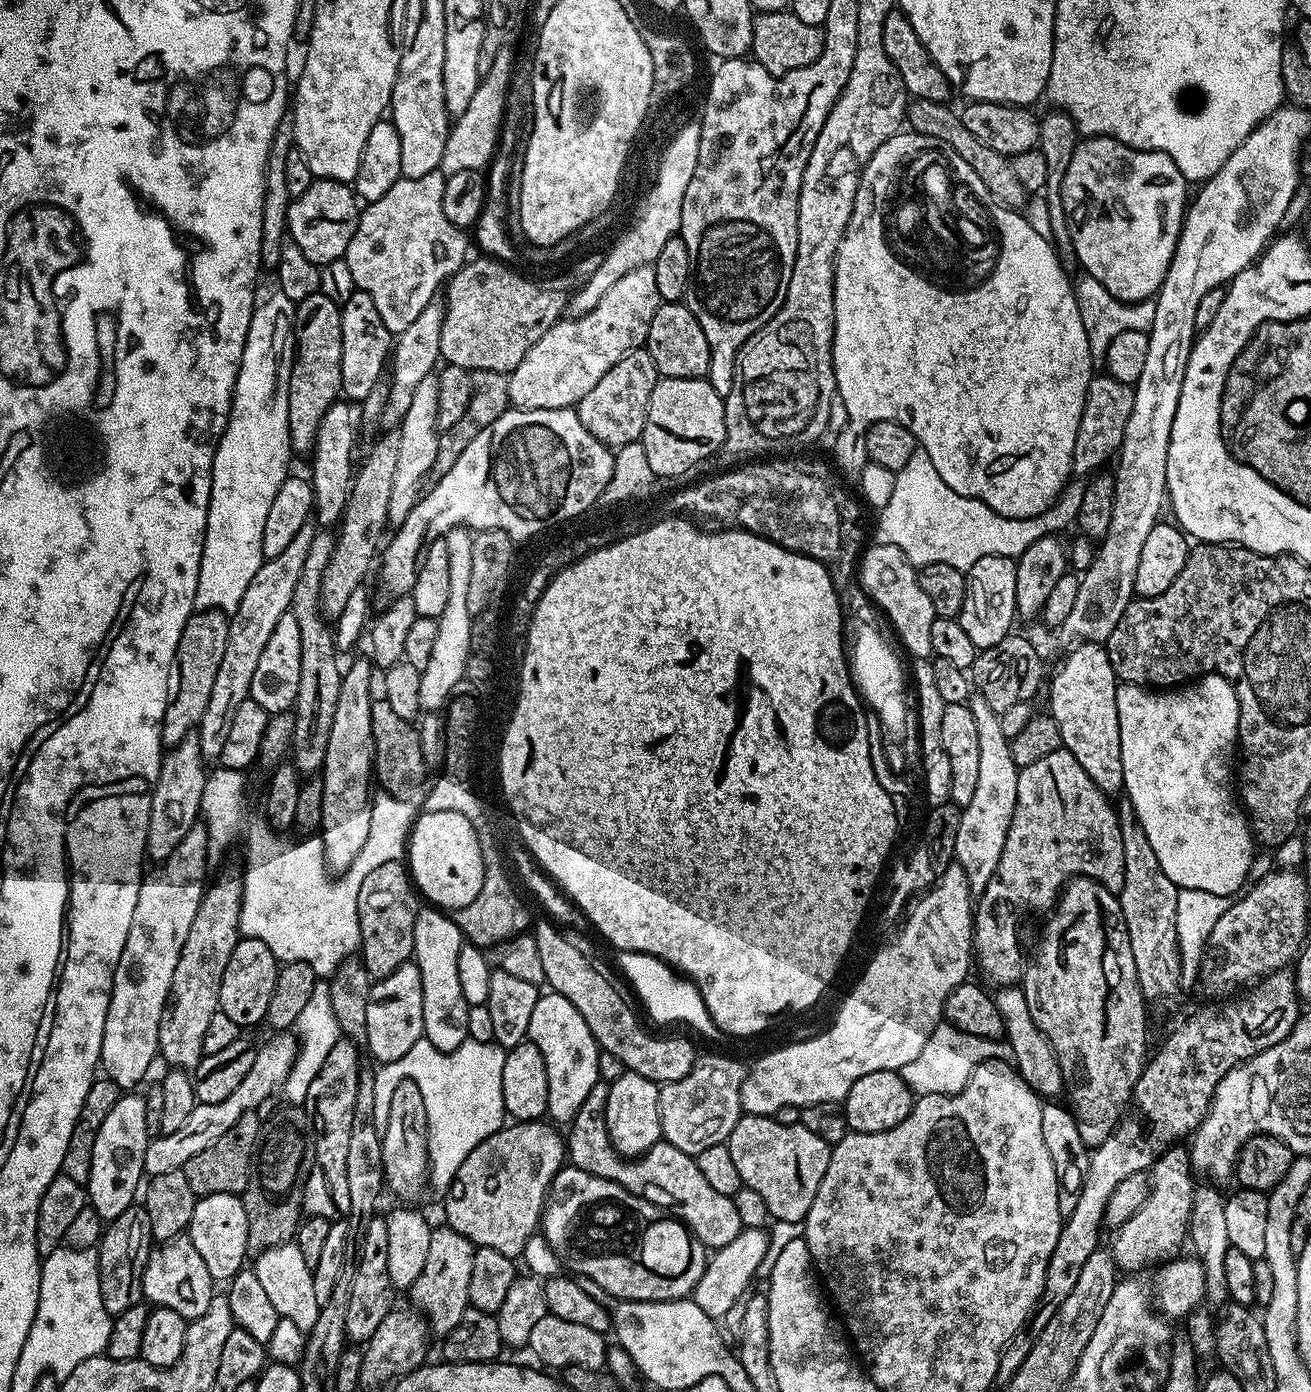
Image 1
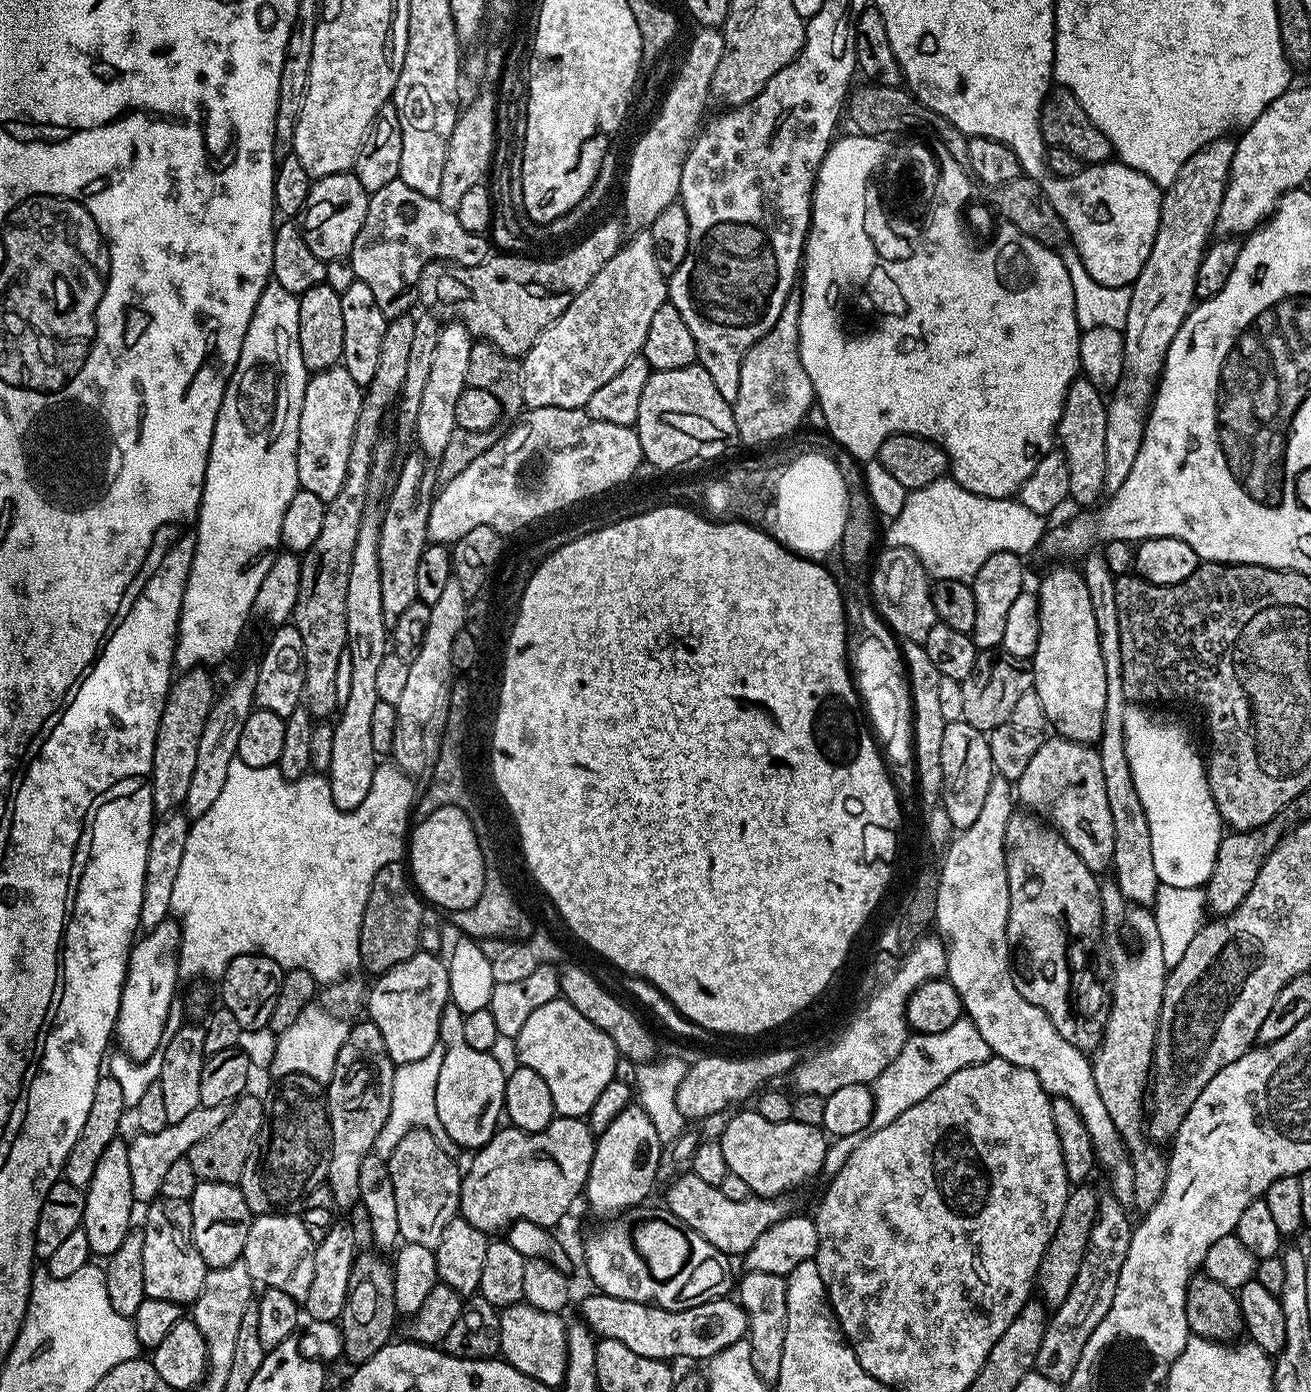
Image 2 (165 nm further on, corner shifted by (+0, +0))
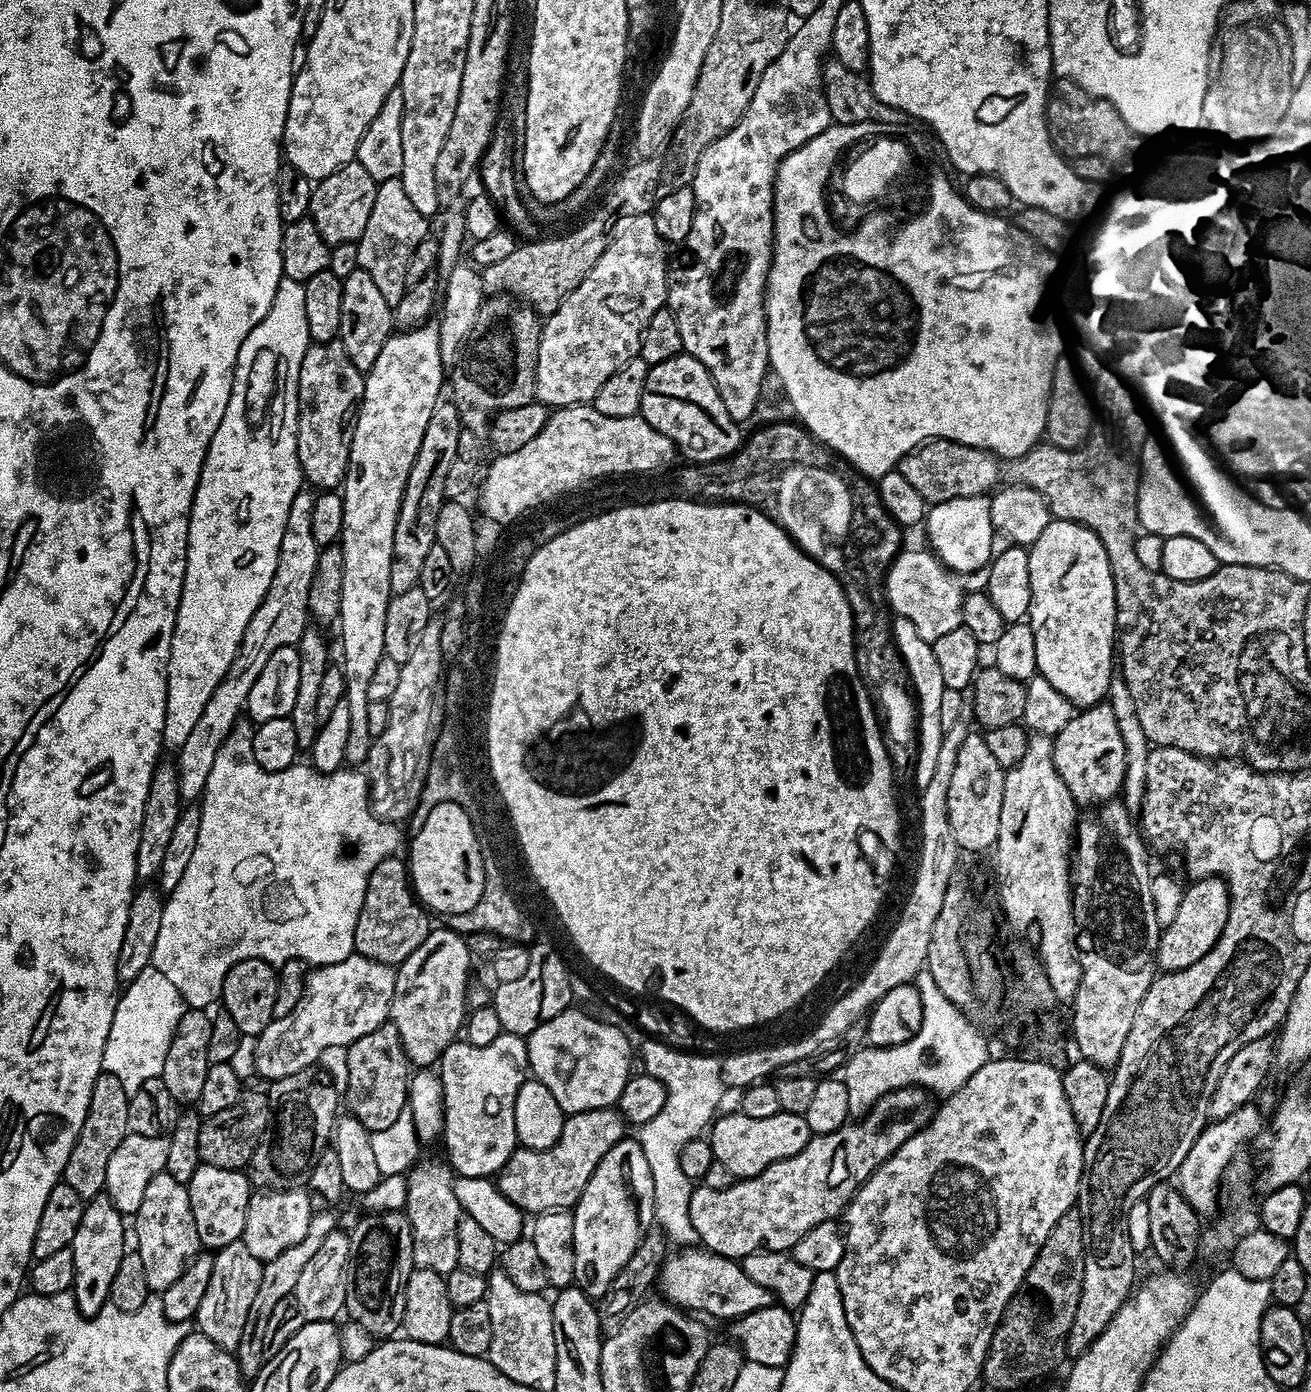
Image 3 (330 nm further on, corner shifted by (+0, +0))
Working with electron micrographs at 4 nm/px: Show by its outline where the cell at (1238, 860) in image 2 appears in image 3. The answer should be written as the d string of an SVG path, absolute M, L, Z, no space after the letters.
M1207 876L1202 880L1192 880L1189 885L1183 889L1173 922L1164 926L1160 933L1155 958L1157 969L1161 973L1186 970L1194 966L1198 958L1206 958L1228 921L1230 894L1225 880L1218 876Z

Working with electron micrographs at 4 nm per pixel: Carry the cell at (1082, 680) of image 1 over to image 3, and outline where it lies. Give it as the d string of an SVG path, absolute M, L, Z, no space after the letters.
M1049 519L1046 530L1028 548L1028 561L1030 562L1030 606L1026 623L1032 628L1034 634L1034 654L1036 655L1036 670L1039 676L1046 678L1058 694L1062 694L1077 709L1083 710L1101 703L1107 697L1108 687L1114 679L1114 641L1116 638L1116 591L1114 590L1115 578L1112 577L1110 562L1106 550L1100 539L1089 528L1075 524L1069 520Z

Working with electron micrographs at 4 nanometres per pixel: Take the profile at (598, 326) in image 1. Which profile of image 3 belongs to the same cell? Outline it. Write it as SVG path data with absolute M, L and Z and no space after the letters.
M634 214L618 222L612 240L606 246L602 258L594 262L590 274L543 321L538 342L538 362L536 363L535 399L550 410L574 406L575 404L592 404L598 390L606 383L606 378L626 362L640 355L642 334L646 322L654 318L658 309L665 307L668 298L669 261L664 261L666 245L660 239L658 229L654 226L651 214Z

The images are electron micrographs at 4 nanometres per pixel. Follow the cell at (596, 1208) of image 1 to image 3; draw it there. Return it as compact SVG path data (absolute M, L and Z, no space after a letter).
M684 1246L676 1252L678 1253L673 1258L671 1255L670 1262L660 1269L658 1277L658 1288L664 1291L661 1292L663 1299L676 1307L703 1314L705 1317L717 1316L720 1320L731 1322L739 1316L774 1304L772 1293L758 1286L754 1278L748 1277L737 1261L717 1256L700 1246Z

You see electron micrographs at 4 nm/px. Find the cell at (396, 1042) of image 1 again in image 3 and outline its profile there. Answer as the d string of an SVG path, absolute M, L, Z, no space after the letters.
M447 926L433 927L428 937L396 968L394 998L390 1002L390 1022L398 1026L409 1065L432 1066L461 1035L466 1019L466 983L472 952L463 935Z

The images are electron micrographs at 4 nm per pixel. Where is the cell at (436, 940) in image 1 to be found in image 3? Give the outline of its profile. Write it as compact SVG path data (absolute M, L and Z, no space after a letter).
M501 1032L498 1038L494 1038L494 1042L490 1042L490 1046L474 1046L463 1038L453 1040L450 1046L446 1046L446 1050L440 1056L438 1061L438 1075L441 1080L441 1090L444 1095L444 1130L442 1135L442 1143L448 1151L446 1160L456 1176L483 1176L495 1177L506 1166L506 1162L510 1158L510 1154L515 1152L518 1147L516 1139L516 1127L514 1126L514 1098L518 1098L518 1090L522 1086L524 1080L529 1079L530 1069L528 1066L528 1041L523 1036L515 1036L509 1032Z

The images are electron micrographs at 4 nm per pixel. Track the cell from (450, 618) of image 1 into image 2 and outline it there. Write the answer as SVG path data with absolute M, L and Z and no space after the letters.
M453 578L438 602L430 610L430 626L426 626L426 638L416 657L408 665L410 675L396 703L396 729L390 753L391 763L413 778L423 777L436 763L436 754L440 750L440 737L447 725L448 704L451 702L451 686L454 669L451 664L451 646L454 638L465 631L465 620L470 600L465 596L462 586Z

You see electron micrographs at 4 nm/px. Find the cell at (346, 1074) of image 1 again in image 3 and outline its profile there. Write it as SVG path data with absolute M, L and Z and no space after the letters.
M386 1022L378 1026L378 1030L370 1030L370 1034L362 1034L362 1038L349 1044L347 1049L349 1064L349 1084L346 1091L347 1111L354 1118L358 1118L358 1122L362 1122L362 1126L366 1126L371 1133L386 1130L388 1126L393 1126L400 1114L406 1111L408 1102L410 1065L408 1055L404 1053L402 1038L398 1038L398 1026Z

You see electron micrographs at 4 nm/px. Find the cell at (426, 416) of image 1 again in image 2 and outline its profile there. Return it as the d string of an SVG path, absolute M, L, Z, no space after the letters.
M459 322L445 323L438 334L430 374L427 375L427 383L423 387L414 437L415 443L417 445L420 443L419 451L429 458L440 457L442 450L446 450L446 446L450 443L450 434L456 432L455 403L458 402L458 394L462 394L462 390L468 383L466 370L470 366L470 350L473 343L472 333L465 324Z

